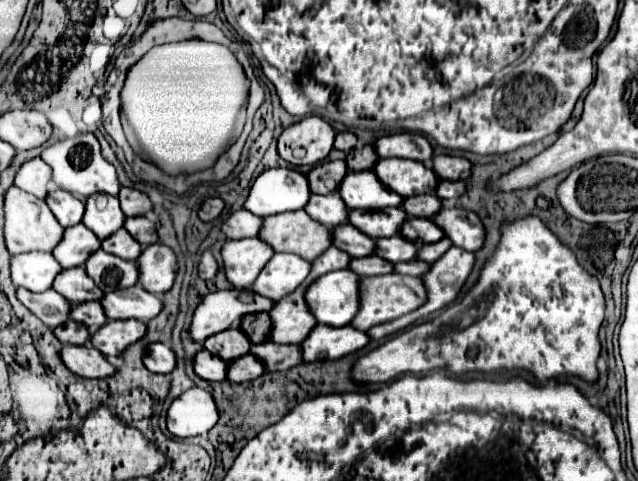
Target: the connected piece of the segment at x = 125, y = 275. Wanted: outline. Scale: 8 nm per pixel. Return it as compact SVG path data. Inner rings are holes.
M102 249L90 255L90 259L86 261L86 273L104 293L112 289L128 289L138 285L140 281L140 271L136 263L114 257Z

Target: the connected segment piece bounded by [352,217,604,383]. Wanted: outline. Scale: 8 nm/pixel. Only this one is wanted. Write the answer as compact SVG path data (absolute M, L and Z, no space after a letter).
M524 217L512 225L502 225L500 245L482 269L476 285L460 303L446 309L440 319L442 321L414 325L368 355L360 357L352 369L352 379L364 383L384 383L400 377L402 373L424 375L434 367L444 367L456 375L466 371L528 369L538 379L580 375L586 381L596 381L598 377L598 329L604 321L604 295L598 279L590 277L578 265L574 253L560 243L560 239L550 233L550 229L538 217Z

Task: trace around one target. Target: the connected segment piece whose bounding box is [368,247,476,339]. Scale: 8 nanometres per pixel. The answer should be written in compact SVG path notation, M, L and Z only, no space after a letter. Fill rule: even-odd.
M450 247L450 251L446 251L446 253L432 265L430 273L426 273L426 275L422 277L424 283L426 283L426 289L428 289L428 303L422 305L420 309L416 309L416 311L404 315L404 317L398 317L398 319L394 319L394 321L388 321L388 323L382 323L382 325L372 327L372 329L368 331L370 339L384 339L384 337L388 337L388 335L394 335L394 333L398 333L398 331L402 331L402 329L406 329L406 327L410 327L410 325L414 325L414 323L418 323L418 321L422 321L422 319L428 319L432 313L440 311L442 307L454 303L456 297L458 297L458 293L460 293L460 289L464 287L468 275L470 275L472 269L474 269L474 261L476 261L474 253L464 251L464 249L458 249L458 247Z

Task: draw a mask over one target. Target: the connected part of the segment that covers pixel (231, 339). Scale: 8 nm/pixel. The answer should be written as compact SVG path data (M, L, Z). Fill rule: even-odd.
M230 327L218 335L212 335L204 341L204 349L222 357L224 361L234 361L236 357L242 357L250 351L252 343L246 337L246 333L242 333L242 329Z

